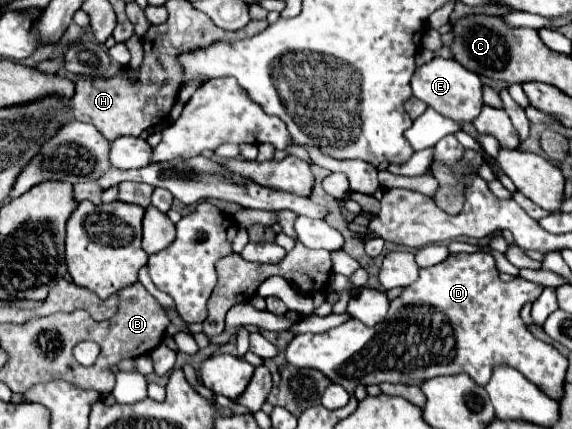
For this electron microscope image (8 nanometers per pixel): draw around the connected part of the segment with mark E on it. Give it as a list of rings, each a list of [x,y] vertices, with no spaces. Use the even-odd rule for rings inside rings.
[[[431,59],[429,63],[417,67],[411,79],[411,89],[417,99],[421,99],[427,107],[433,107],[443,117],[449,117],[453,121],[473,121],[479,113],[483,103],[483,83],[479,75],[463,69],[455,59]]]

